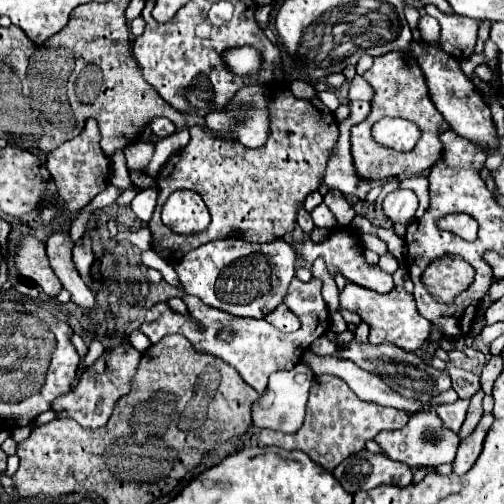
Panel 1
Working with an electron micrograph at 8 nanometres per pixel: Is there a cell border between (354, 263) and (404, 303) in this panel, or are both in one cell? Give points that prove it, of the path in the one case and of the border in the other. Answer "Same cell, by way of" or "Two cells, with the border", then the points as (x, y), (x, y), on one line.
Two cells, with the border (347, 281), (352, 281), (353, 283), (359, 284), (361, 287), (369, 288), (370, 290), (379, 292), (380, 294), (389, 294), (395, 288), (395, 286)

